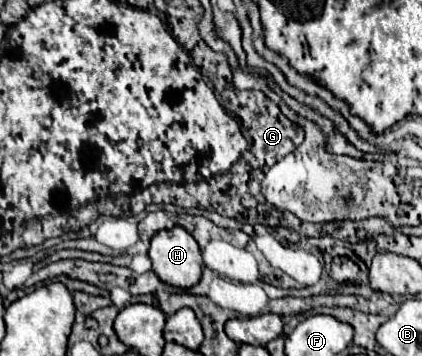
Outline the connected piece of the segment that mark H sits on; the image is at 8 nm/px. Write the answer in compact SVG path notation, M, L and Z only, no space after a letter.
M182 226L160 230L150 240L152 270L170 286L192 288L200 280L202 252L194 236Z

